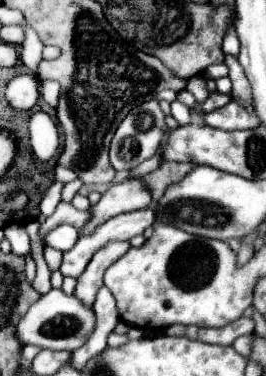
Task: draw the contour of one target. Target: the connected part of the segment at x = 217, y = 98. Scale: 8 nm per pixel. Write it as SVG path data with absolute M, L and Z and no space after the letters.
M213 91L213 93L207 97L207 101L201 103L201 111L203 111L203 113L215 111L215 109L227 105L229 101L231 101L231 95L223 95L223 93L219 93L219 91Z

